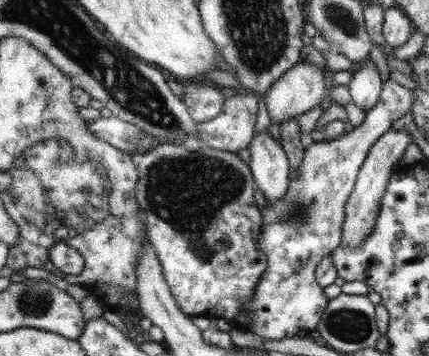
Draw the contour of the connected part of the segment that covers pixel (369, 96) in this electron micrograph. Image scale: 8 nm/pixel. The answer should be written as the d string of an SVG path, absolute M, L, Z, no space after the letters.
M370 60L356 71L351 72L350 81L345 86L348 88L350 101L365 112L376 103L381 83L382 79Z

